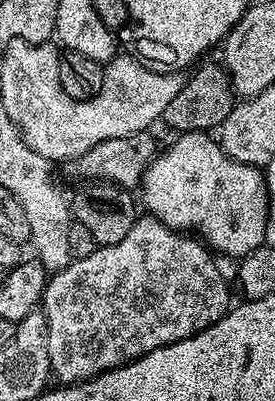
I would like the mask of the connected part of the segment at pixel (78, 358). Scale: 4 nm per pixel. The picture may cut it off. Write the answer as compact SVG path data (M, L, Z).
M147 214L141 215L130 226L130 234L122 238L122 242L114 242L98 246L90 258L72 260L72 262L60 272L51 273L48 277L48 285L42 290L42 311L46 318L48 327L48 349L50 350L50 366L52 376L61 385L83 384L93 380L95 376L100 376L104 372L109 372L115 368L120 368L123 364L129 364L131 360L142 358L150 354L150 350L158 350L162 346L170 346L174 342L182 342L182 338L190 338L210 326L214 326L229 310L228 284L224 281L224 276L220 273L220 268L215 264L213 253L199 239L193 238L188 234L179 234L165 227L160 220L153 219Z

